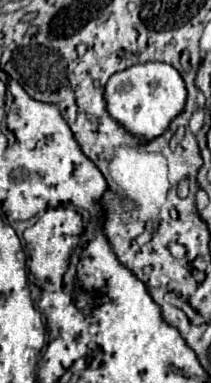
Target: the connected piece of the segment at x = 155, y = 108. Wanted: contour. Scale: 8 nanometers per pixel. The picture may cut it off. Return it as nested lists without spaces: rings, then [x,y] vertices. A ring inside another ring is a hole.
[[[146,62],[146,64],[136,64],[128,70],[116,72],[106,86],[106,104],[108,112],[114,120],[118,120],[130,134],[144,134],[150,130],[150,134],[156,138],[168,128],[170,120],[178,116],[184,110],[184,100],[186,100],[186,88],[184,82],[178,74],[176,68],[170,64],[162,62]]]

